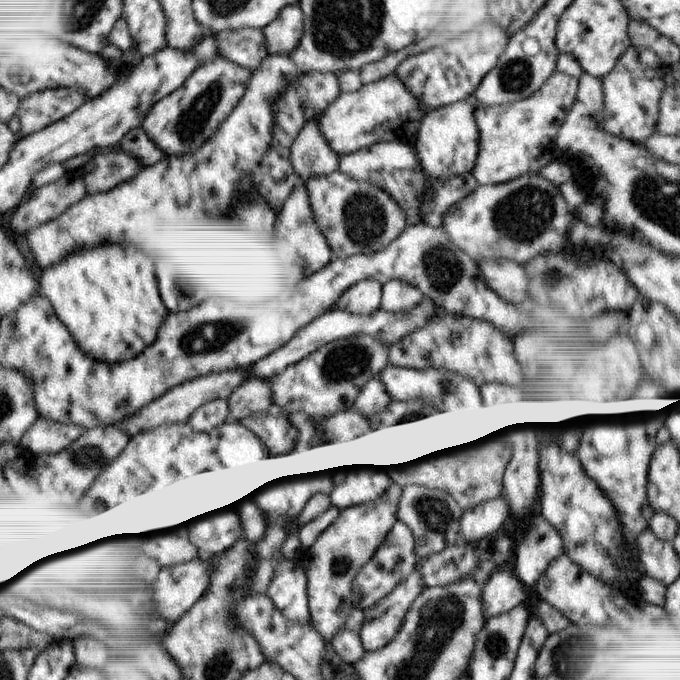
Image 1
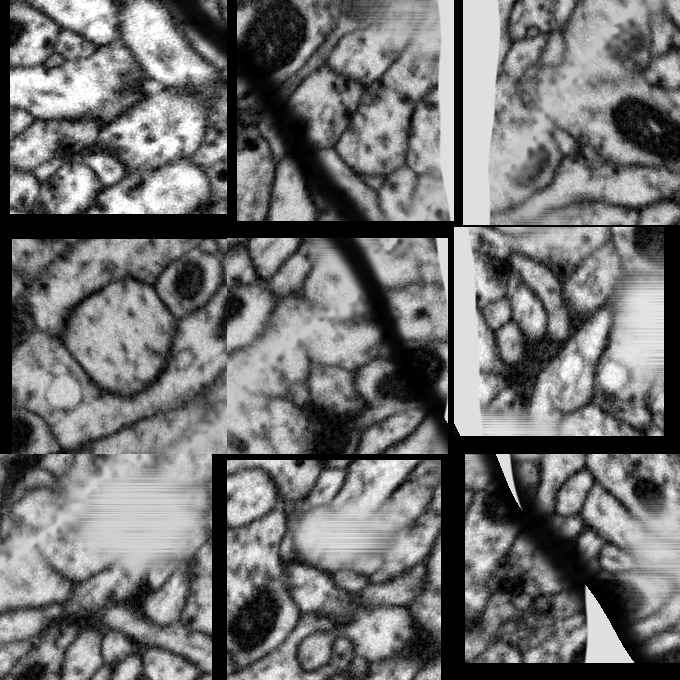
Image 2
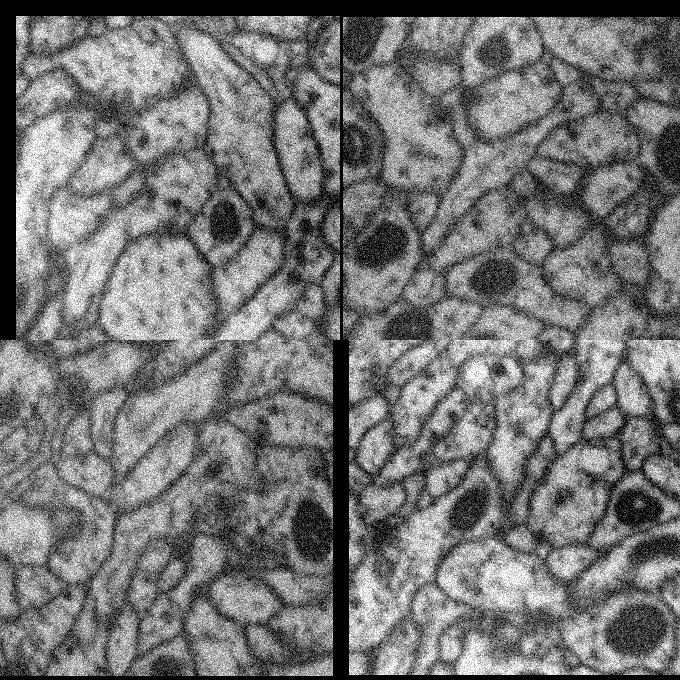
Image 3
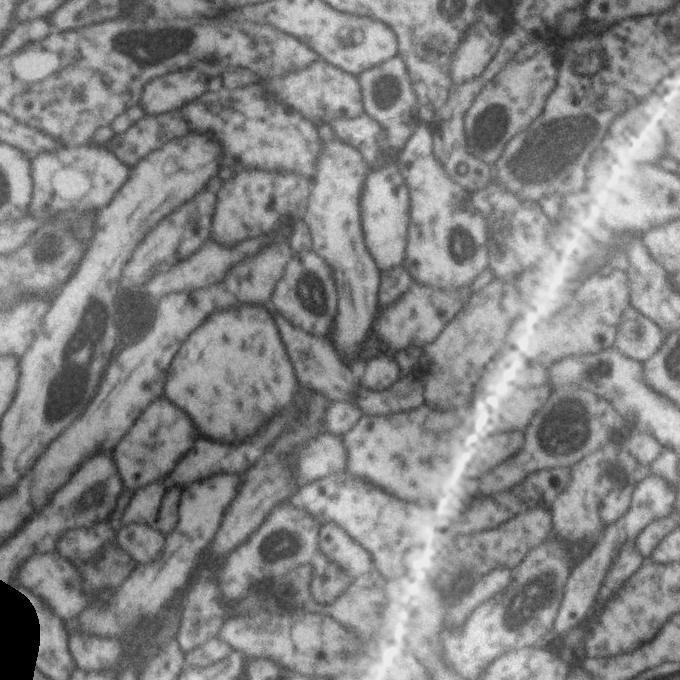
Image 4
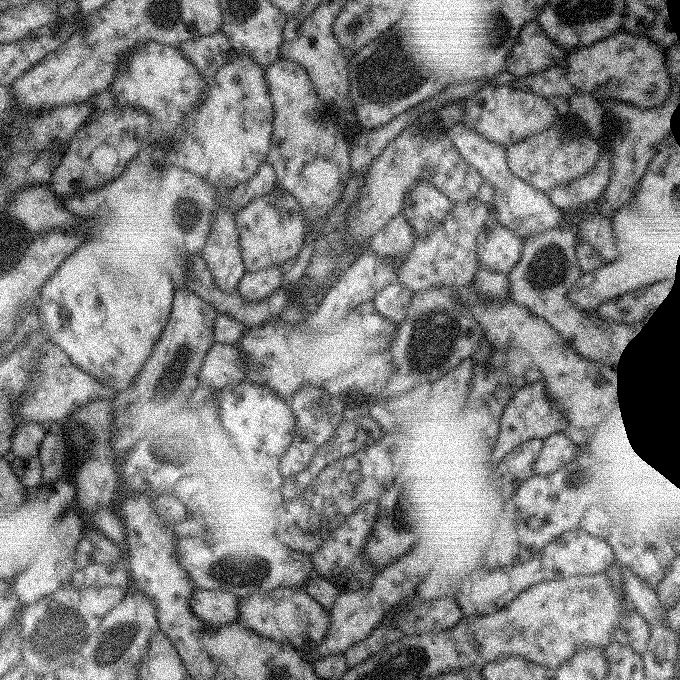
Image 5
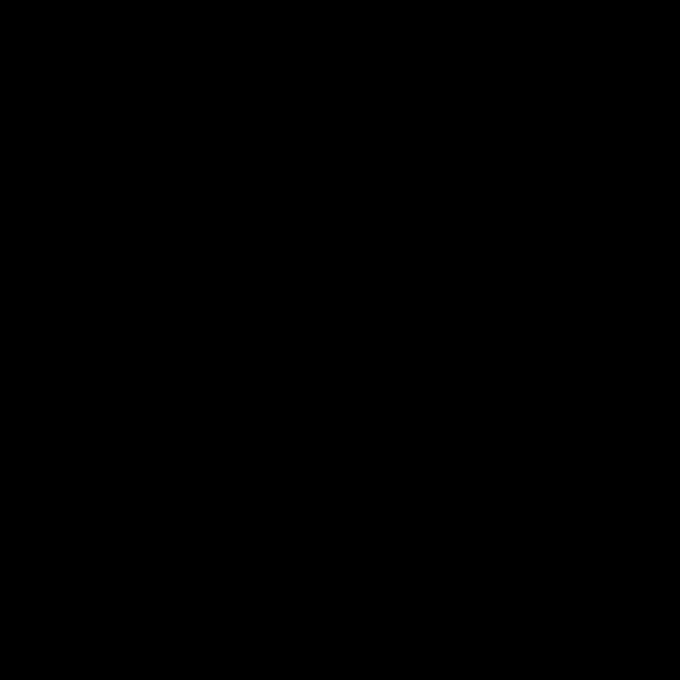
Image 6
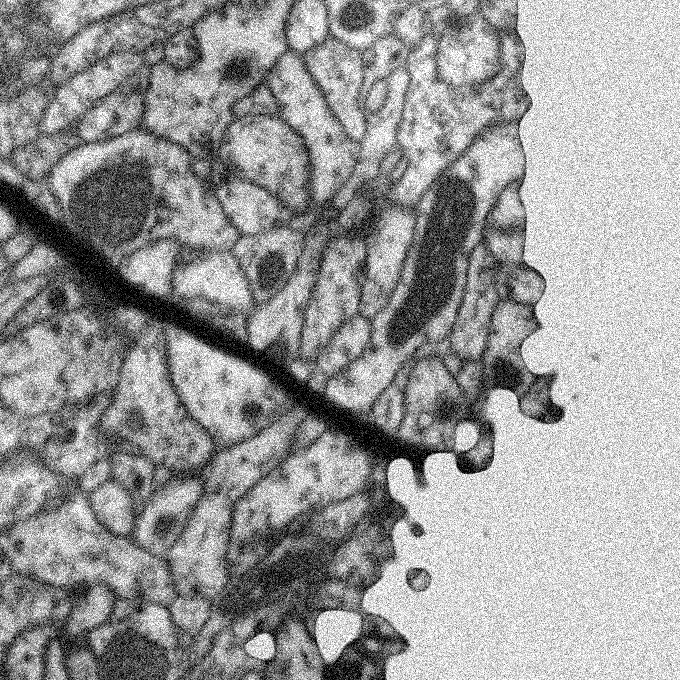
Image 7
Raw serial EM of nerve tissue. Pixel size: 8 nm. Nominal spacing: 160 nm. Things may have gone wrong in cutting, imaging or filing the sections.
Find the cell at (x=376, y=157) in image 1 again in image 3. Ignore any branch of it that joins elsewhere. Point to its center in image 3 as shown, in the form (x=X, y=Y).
(x=421, y=156)

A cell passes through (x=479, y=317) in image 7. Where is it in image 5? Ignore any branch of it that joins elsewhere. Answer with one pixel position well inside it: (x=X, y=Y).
(x=395, y=241)

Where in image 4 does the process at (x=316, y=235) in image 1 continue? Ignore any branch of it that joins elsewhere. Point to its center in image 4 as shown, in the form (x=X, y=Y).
(x=387, y=214)

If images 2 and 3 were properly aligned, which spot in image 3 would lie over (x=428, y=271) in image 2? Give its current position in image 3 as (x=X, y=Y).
(x=476, y=184)

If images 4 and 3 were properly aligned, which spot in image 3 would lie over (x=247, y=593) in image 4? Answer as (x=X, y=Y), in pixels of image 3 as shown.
(x=200, y=511)

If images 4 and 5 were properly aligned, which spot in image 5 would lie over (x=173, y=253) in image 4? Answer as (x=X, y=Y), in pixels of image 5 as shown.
(x=33, y=176)

